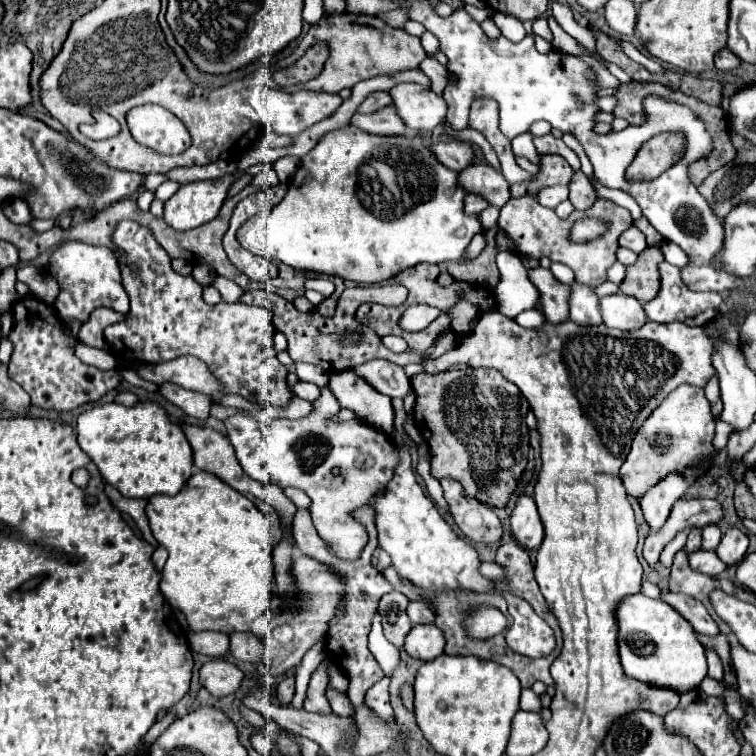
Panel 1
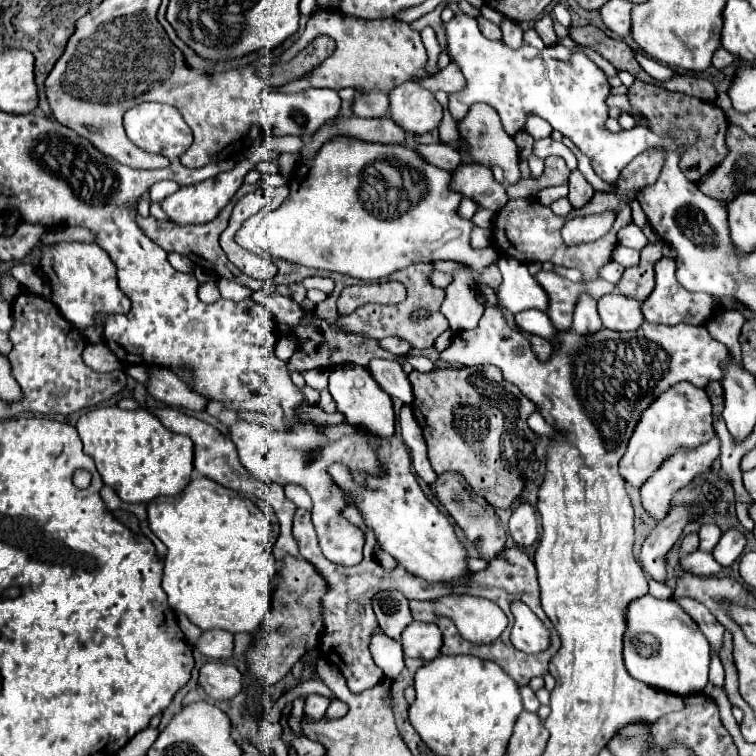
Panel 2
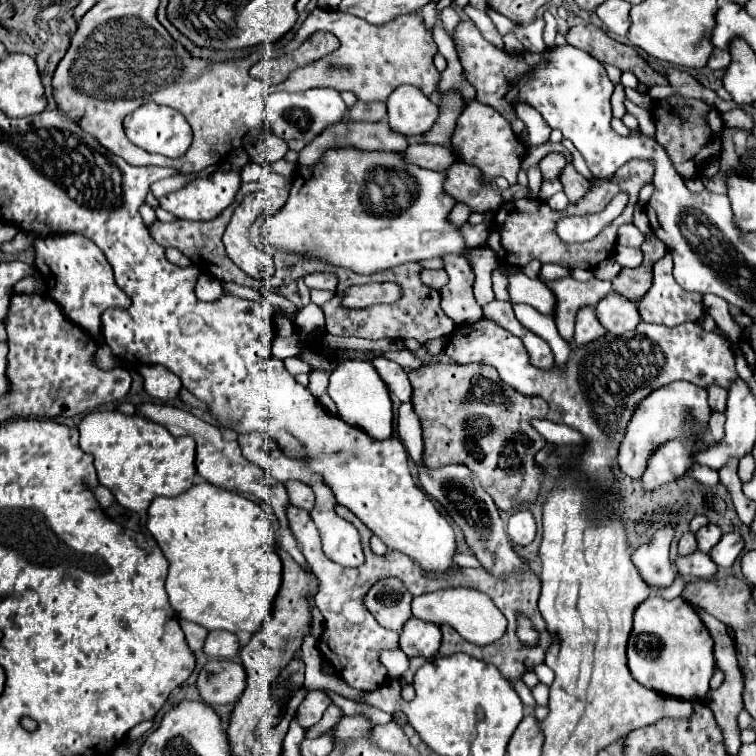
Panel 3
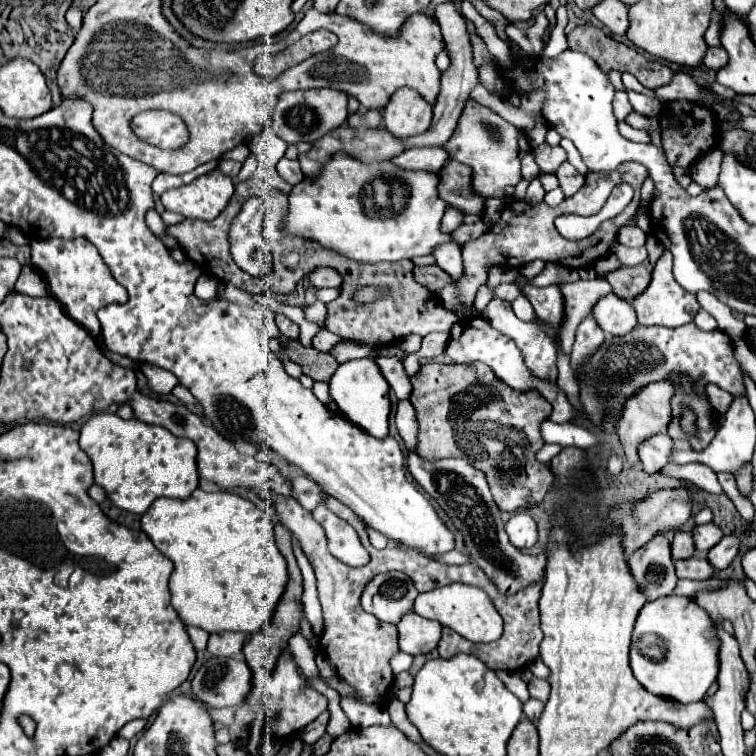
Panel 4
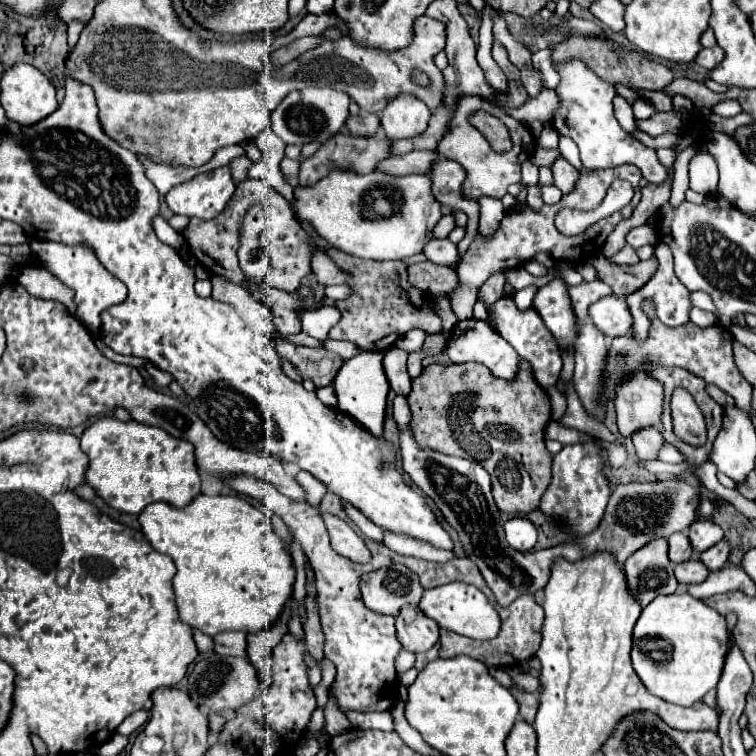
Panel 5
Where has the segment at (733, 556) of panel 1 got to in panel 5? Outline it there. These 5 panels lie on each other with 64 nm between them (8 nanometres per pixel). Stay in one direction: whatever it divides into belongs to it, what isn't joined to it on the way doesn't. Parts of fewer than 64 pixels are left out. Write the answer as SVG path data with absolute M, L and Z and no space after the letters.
M722 540L722 542L714 544L712 548L704 550L700 554L700 560L708 570L720 570L728 562L728 554L730 554L730 546L726 540Z

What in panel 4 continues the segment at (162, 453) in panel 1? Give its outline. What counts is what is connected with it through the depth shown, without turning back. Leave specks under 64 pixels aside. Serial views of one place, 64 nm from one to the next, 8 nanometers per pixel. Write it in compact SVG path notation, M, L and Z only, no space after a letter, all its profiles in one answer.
M96 414L92 416L80 432L80 448L88 454L94 466L94 484L104 488L106 498L134 514L144 514L148 506L156 498L174 498L174 500L186 500L190 494L198 488L198 470L196 470L196 446L188 438L176 438L162 426L152 426L146 422L140 422L136 418L122 420L116 414Z

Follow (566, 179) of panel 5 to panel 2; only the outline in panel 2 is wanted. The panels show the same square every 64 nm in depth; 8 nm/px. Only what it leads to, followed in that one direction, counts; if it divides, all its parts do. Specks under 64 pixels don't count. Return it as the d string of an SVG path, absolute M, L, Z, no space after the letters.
M572 170L572 172L570 172L568 188L570 188L568 200L570 200L570 204L572 204L574 208L584 206L584 204L590 200L590 196L594 194L594 192L592 192L592 186L586 182L586 178L584 178L578 170Z

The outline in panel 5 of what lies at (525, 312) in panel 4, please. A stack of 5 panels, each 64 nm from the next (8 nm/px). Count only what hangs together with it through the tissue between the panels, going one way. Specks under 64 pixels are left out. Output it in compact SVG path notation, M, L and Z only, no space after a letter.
M526 286L526 288L522 288L522 290L518 290L516 294L514 294L514 300L516 300L516 306L520 308L520 310L526 310L526 308L530 308L532 306L532 300L534 300L534 294L536 294L536 286Z

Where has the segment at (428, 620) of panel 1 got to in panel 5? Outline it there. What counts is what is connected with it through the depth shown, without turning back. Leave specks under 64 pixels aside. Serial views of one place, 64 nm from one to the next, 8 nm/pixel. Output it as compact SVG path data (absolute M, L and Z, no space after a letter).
M454 582L454 584L444 584L438 588L426 590L418 608L424 614L428 614L432 620L436 620L440 628L452 630L452 632L468 636L468 638L490 640L500 630L500 616L498 616L496 608L488 602L488 598L476 586L470 586L470 584Z

